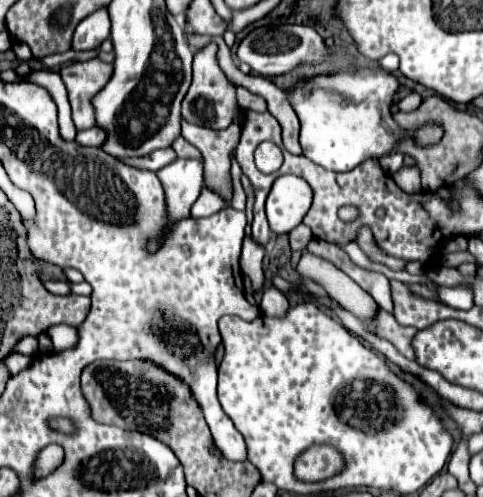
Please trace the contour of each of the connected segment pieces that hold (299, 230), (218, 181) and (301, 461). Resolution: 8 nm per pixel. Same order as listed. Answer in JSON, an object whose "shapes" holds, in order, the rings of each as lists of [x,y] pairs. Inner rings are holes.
{"shapes":[[[[299,225],[289,233],[289,239],[291,239],[291,249],[293,251],[307,251],[307,245],[313,239],[313,233],[309,231],[307,225]]],[[[183,121],[183,131],[181,131],[181,135],[203,153],[205,187],[221,195],[221,199],[225,199],[227,203],[231,203],[231,197],[233,197],[229,153],[239,143],[239,131],[241,127],[237,123],[233,123],[229,129],[213,131],[209,127],[193,125],[187,121]]],[[[313,445],[295,461],[295,475],[301,481],[321,481],[341,471],[343,459],[329,445]]]]}

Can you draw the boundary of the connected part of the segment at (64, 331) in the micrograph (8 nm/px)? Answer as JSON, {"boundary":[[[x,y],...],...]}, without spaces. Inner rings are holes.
{"boundary":[[[55,325],[49,329],[49,335],[53,341],[53,351],[57,351],[57,353],[75,347],[79,341],[77,327],[71,327],[71,325]]]}

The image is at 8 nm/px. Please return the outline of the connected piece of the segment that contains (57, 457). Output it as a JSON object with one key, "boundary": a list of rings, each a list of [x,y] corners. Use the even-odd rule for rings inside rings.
{"boundary":[[[51,443],[51,445],[43,447],[43,449],[37,453],[35,465],[33,465],[33,475],[35,475],[35,477],[47,477],[47,475],[53,473],[61,463],[63,463],[63,447]]]}

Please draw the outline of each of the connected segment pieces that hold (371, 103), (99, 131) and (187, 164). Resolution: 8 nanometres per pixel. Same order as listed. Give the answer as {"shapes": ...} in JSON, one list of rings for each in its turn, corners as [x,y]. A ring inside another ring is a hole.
{"shapes":[[[[355,69],[295,85],[289,103],[301,121],[303,155],[329,171],[349,171],[365,159],[387,155],[401,139],[401,129],[391,117],[395,91],[397,79],[375,69]]],[[[89,127],[89,129],[83,129],[83,131],[77,131],[77,143],[81,145],[103,145],[107,139],[105,135],[105,129],[103,127]]],[[[177,159],[171,165],[157,171],[159,181],[165,189],[165,211],[167,223],[173,225],[181,219],[187,219],[193,203],[203,189],[203,171],[201,161],[195,159]]]]}

